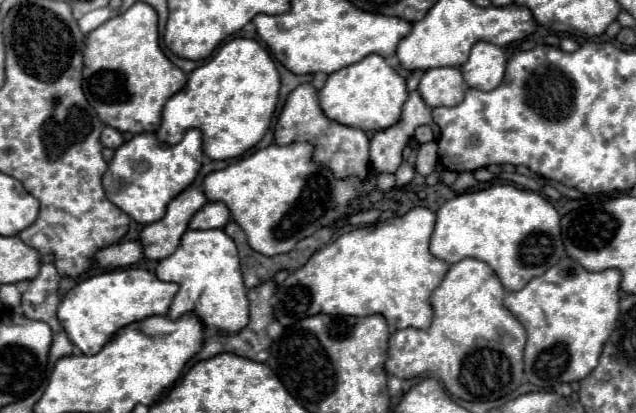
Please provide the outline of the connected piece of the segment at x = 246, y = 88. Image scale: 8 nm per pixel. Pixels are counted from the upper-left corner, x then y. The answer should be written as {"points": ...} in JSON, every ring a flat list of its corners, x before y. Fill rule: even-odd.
{"points":[[245,37,231,39,207,63,197,67,187,85,165,103,157,139,175,145,187,129,199,129,203,133,203,151,211,159,241,157,269,129,279,101,279,85,279,71,263,45]]}

